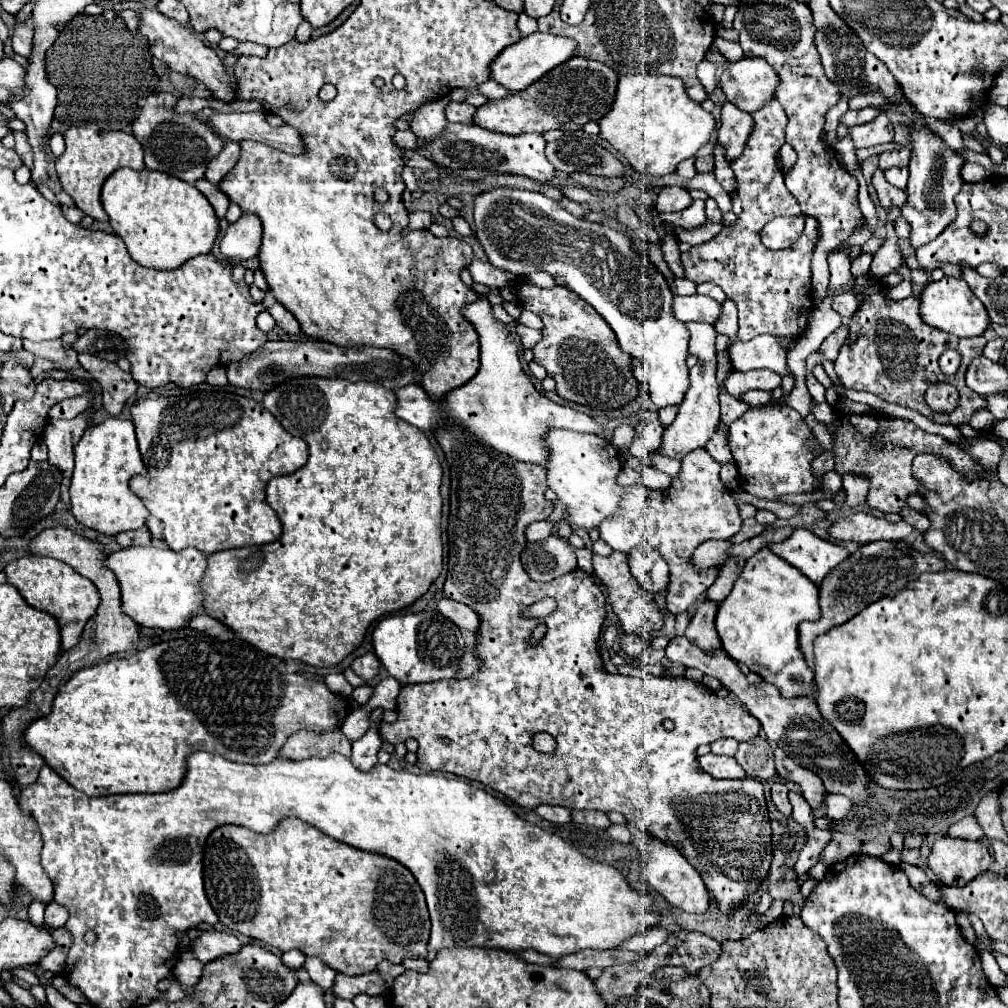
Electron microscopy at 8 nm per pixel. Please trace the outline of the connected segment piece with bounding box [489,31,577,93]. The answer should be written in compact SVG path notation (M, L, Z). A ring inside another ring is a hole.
M539 31L531 33L529 37L523 37L521 41L509 45L509 49L501 51L501 55L495 59L495 63L491 63L489 79L497 81L499 85L503 85L511 93L517 93L521 89L529 87L531 83L535 83L541 75L545 75L553 67L565 63L565 59L573 57L575 47L577 45L573 43L573 39L567 39L567 37L559 37L559 35L551 35L551 33L539 33Z

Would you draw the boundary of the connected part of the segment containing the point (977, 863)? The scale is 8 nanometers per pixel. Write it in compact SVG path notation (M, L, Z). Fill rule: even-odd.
M939 837L929 855L929 867L943 885L963 887L989 869L993 857L985 841Z

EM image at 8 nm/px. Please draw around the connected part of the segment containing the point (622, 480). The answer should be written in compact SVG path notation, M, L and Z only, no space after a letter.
M623 468L618 475L618 483L622 486L633 485L635 483L641 483L642 478L640 474L630 468Z

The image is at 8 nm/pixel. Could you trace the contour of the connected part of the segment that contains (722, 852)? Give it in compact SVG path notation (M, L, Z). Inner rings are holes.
M449 423L447 427L441 425L435 431L435 439L439 441L445 459L449 463L451 469L451 499L449 499L449 525L447 525L447 537L449 537L449 561L447 561L447 579L445 579L445 597L453 599L453 601L461 601L465 605L469 605L481 619L479 631L477 631L477 643L475 643L475 655L481 661L481 669L477 673L473 673L467 679L449 679L449 681L433 681L433 683L421 683L421 685L403 685L401 693L397 697L397 721L395 723L381 723L379 725L379 735L383 741L397 745L409 738L415 738L419 741L419 769L423 771L445 771L445 773L453 773L453 775L461 775L467 777L471 781L479 781L491 789L497 789L499 793L503 793L505 797L509 797L511 801L515 801L517 805L525 807L525 809L535 809L541 803L549 803L549 805L561 805L561 807L569 807L569 809L597 809L603 813L609 811L619 811L625 815L627 823L651 833L655 839L669 843L673 847L677 847L683 857L701 873L707 889L711 891L711 895L719 901L719 909L721 913L729 913L733 909L739 907L739 903L753 893L767 877L769 865L771 865L771 853L773 853L773 845L771 845L771 823L767 817L767 803L765 803L765 795L763 795L763 785L757 779L743 779L743 781L721 781L715 779L707 773L703 773L699 769L697 763L697 747L704 743L713 743L717 739L733 738L737 741L745 741L751 737L757 737L761 731L761 725L757 723L757 719L753 715L749 715L745 711L745 707L741 707L741 703L737 703L737 697L719 697L715 695L711 689L707 689L703 683L691 681L687 677L653 677L653 675L645 675L641 679L637 677L623 677L623 675L611 675L607 671L603 671L603 661L599 655L599 631L605 619L605 595L597 583L597 579L581 569L573 569L561 577L557 577L551 583L537 583L533 581L523 565L521 565L521 551L527 543L525 539L525 529L529 523L535 521L543 521L549 519L549 515L553 513L553 503L545 499L545 489L547 489L547 475L543 467L537 467L535 463L523 463L517 459L511 459L509 455L501 455L497 451L493 451L491 447L487 447L483 441L479 441L475 435L471 435L469 431L461 429L459 425ZM543 597L553 597L557 601L557 609L541 619L535 617L523 617L523 611L527 607L531 607L533 603L541 601ZM545 623L547 625L547 635L533 645L531 643L531 635L533 629L537 625ZM665 719L671 719L675 723L675 727L671 731L667 731L661 723ZM535 733L549 733L553 735L557 747L553 753L539 753L533 749L533 735Z

